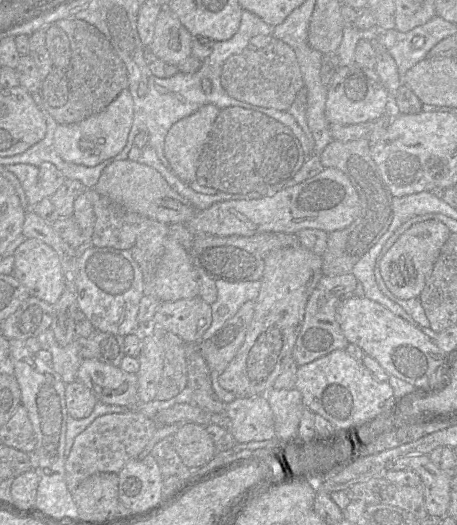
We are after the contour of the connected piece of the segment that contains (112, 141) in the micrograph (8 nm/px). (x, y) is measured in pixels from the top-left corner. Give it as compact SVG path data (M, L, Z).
M126 89L101 112L76 124L58 125L54 133L54 147L59 156L67 162L86 167L96 166L115 157L125 147L133 115L133 98L129 90Z

